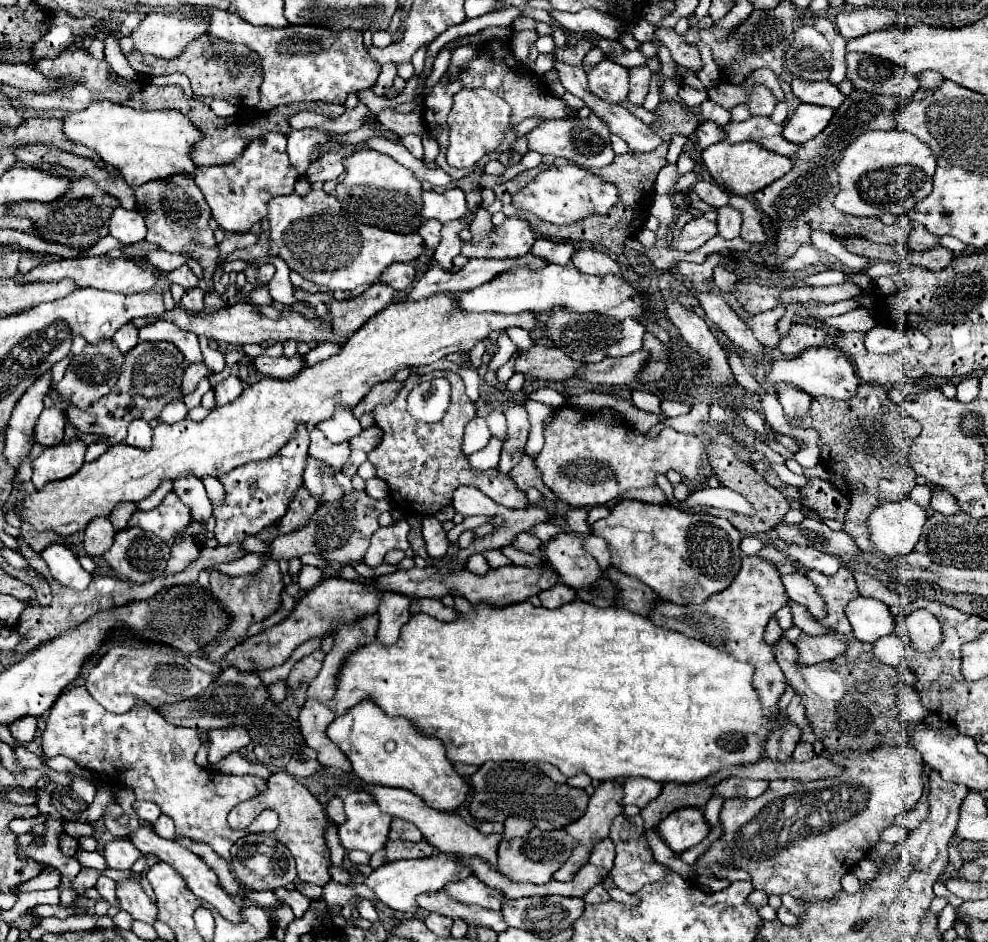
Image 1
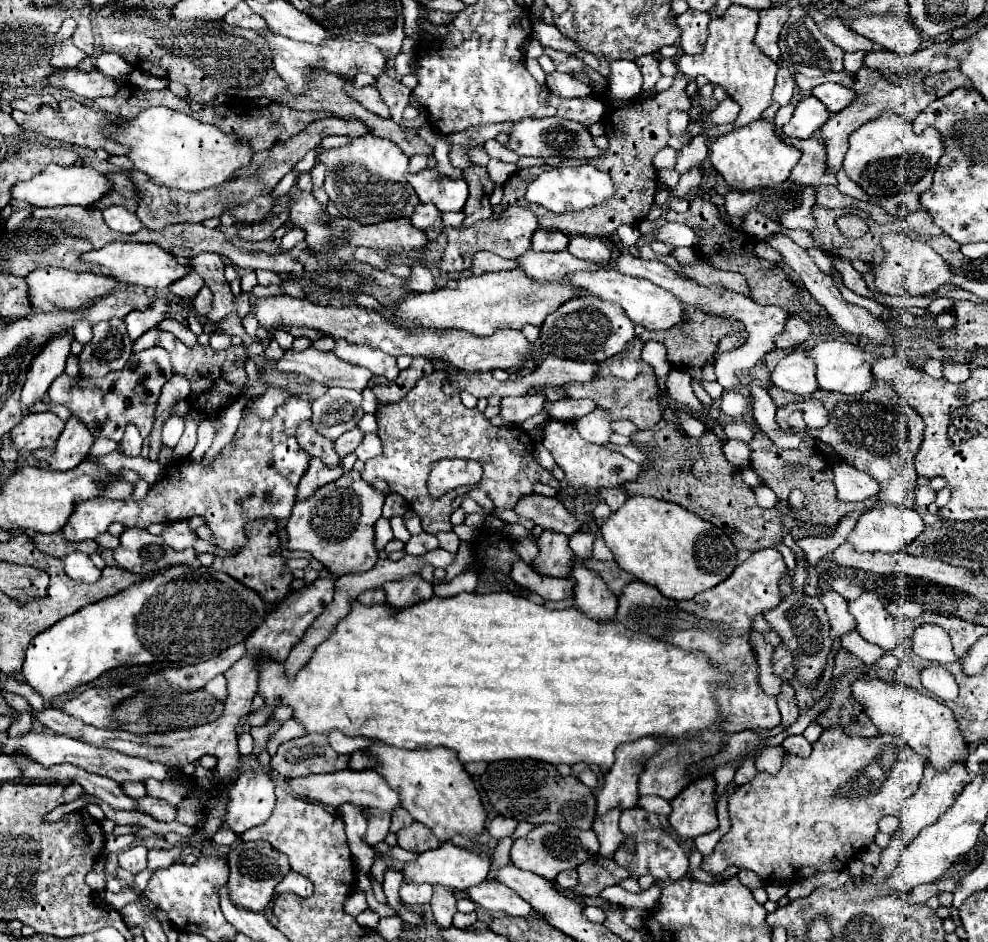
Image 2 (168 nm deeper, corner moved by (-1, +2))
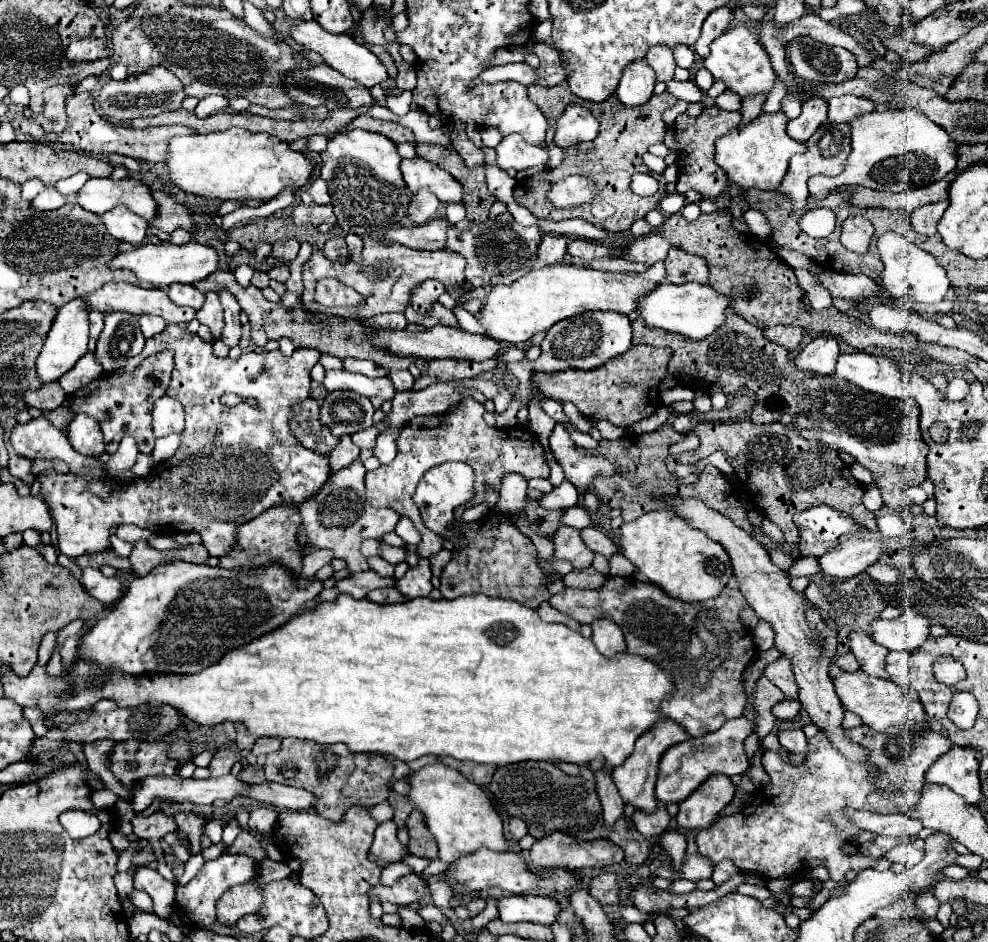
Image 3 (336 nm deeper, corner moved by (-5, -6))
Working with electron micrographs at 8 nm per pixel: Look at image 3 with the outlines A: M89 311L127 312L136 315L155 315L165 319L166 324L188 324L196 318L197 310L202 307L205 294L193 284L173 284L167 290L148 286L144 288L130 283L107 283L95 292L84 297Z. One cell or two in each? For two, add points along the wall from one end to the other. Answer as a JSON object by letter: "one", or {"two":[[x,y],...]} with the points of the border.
{"A":{"two":[[167,290],[167,296],[171,300],[179,305],[189,306],[196,310]]}}

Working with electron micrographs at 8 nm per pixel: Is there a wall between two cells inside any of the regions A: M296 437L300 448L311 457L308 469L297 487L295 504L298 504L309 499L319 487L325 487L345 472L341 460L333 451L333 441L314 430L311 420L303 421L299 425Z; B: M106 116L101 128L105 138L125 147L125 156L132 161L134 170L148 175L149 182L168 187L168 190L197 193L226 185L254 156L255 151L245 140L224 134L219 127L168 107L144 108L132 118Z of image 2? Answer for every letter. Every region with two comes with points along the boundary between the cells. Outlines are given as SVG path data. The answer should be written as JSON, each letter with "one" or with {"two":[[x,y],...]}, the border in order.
{"A":{"two":[[311,458],[317,457],[327,465],[340,462]]},"B":"one"}

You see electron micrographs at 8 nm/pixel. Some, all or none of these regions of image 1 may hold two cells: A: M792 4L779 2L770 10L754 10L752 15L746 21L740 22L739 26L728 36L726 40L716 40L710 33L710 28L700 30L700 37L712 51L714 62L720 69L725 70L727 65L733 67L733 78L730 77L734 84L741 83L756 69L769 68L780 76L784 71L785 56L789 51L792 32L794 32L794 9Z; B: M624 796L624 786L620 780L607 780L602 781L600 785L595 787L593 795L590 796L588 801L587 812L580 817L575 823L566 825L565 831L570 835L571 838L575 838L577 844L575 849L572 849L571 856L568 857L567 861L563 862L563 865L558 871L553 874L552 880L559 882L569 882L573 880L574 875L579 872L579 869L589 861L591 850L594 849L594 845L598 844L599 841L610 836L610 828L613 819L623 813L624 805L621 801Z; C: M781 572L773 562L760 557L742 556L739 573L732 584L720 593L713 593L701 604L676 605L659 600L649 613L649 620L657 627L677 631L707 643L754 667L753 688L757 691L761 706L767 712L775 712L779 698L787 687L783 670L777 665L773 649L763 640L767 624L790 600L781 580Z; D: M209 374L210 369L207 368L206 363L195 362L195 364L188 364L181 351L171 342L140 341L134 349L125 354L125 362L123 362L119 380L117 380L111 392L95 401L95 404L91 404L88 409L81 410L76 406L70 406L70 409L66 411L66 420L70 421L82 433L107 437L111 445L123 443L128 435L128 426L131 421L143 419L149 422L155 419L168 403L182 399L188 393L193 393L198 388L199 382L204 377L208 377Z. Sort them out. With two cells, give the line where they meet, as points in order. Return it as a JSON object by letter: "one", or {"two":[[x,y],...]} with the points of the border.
{"A":"one","B":"one","C":"one","D":{"two":[[188,364],[181,377],[180,391],[182,396]]}}

